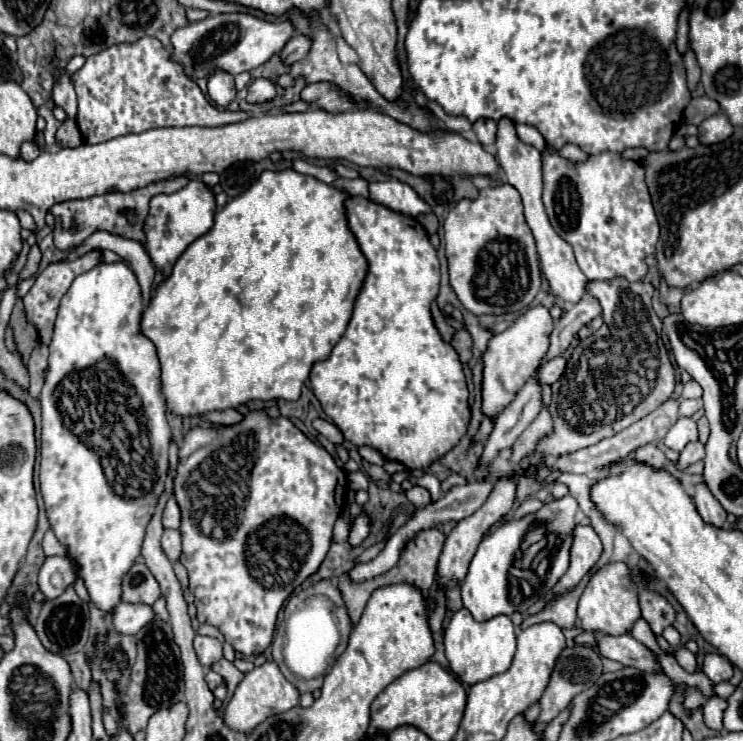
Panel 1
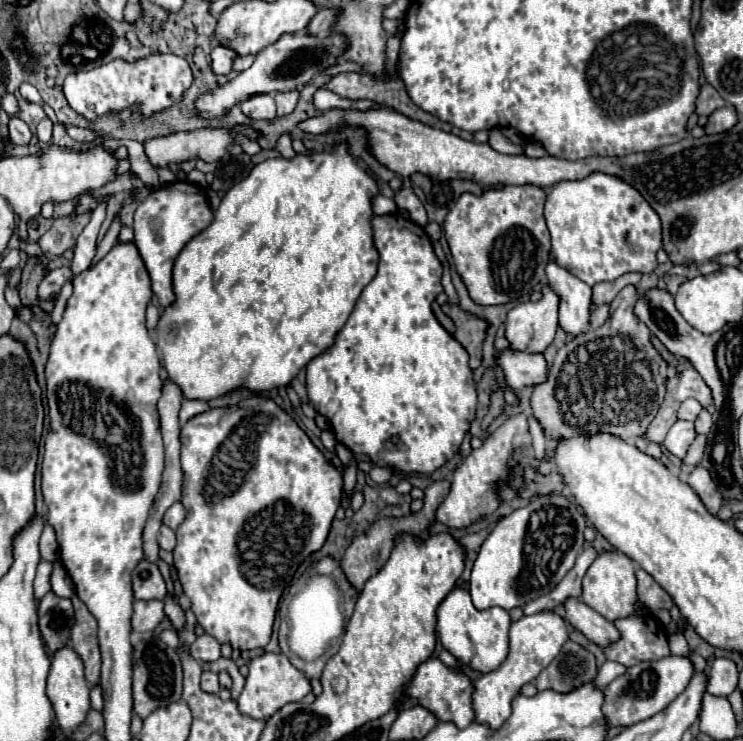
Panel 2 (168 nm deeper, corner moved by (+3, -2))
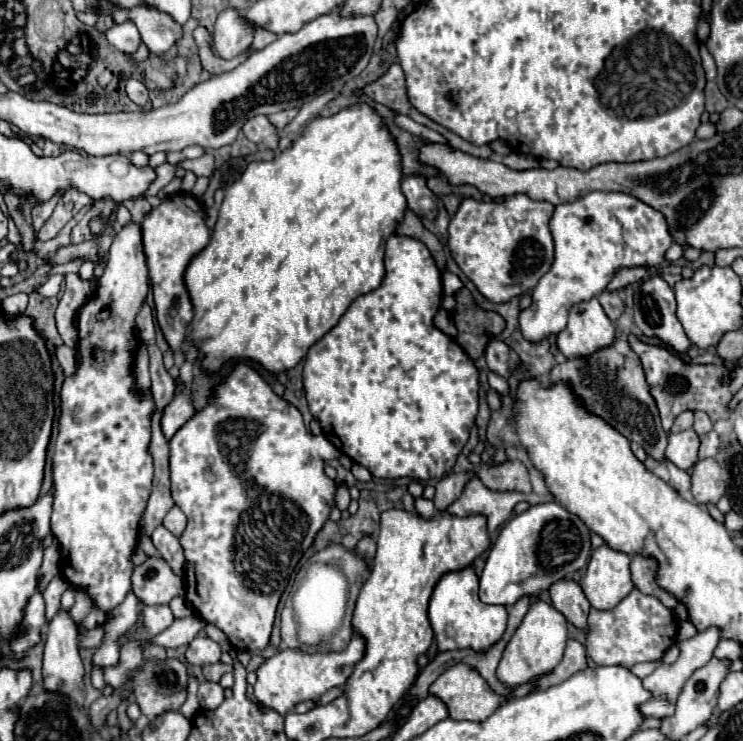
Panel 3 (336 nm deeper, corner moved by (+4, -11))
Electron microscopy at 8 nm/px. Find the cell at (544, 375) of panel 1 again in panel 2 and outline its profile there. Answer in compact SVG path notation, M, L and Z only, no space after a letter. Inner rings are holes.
M504 350L500 354L500 364L504 368L506 384L512 390L522 390L526 386L538 386L546 382L548 362L542 354L524 354L514 350Z

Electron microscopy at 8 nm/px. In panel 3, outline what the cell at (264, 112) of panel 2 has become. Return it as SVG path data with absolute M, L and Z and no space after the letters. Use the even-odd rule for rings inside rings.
M257 115L253 119L249 119L243 125L243 133L249 141L269 147L269 149L277 149L277 129L269 123L269 119L265 115Z

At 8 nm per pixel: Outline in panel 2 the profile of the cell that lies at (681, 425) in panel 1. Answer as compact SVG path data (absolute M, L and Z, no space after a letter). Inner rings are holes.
M678 420L670 432L666 434L664 446L668 452L672 452L678 458L684 458L688 452L688 446L694 442L696 432L694 432L694 422L686 422L686 420Z

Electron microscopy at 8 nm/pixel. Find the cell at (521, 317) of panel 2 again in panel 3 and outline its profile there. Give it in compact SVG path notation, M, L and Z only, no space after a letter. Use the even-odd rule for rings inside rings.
M591 191L573 203L557 205L551 217L551 233L555 241L555 261L549 273L539 279L531 307L519 315L521 333L533 343L563 331L569 309L575 303L599 295L619 269L661 265L665 251L673 243L661 211L641 203L641 199L633 195L605 191Z

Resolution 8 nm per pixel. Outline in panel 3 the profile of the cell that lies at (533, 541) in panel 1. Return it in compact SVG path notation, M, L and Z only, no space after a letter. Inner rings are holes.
M559 503L531 505L525 513L513 517L499 533L489 551L485 569L481 573L479 597L491 605L513 605L523 595L537 595L549 589L551 583L571 577L587 565L591 555L589 527Z

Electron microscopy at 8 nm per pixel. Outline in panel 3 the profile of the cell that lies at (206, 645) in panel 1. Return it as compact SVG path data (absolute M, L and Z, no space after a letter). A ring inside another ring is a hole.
M197 635L189 647L187 647L187 653L185 653L187 661L191 665L209 665L209 663L217 663L219 657L221 657L221 647L209 639L209 637L201 637Z

